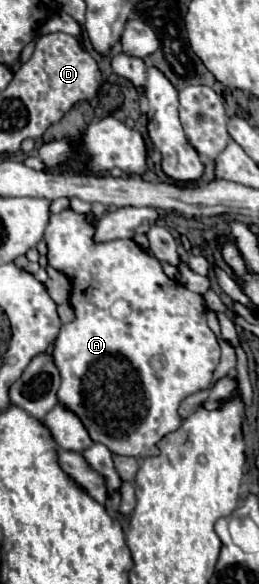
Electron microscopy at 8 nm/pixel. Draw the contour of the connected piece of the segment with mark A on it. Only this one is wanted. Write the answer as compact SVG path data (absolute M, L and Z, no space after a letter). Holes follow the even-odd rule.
M71 207L51 215L45 229L45 243L49 249L47 261L53 269L71 279L69 303L75 311L75 319L61 325L53 345L53 363L61 375L57 399L81 419L95 443L103 443L113 455L145 459L159 455L157 441L181 427L181 401L211 385L221 349L215 333L207 327L207 309L199 293L193 293L179 281L169 279L161 261L147 255L133 239L95 243L93 233L93 219L75 213ZM117 299L131 305L131 313L125 319L109 317L109 309Z

